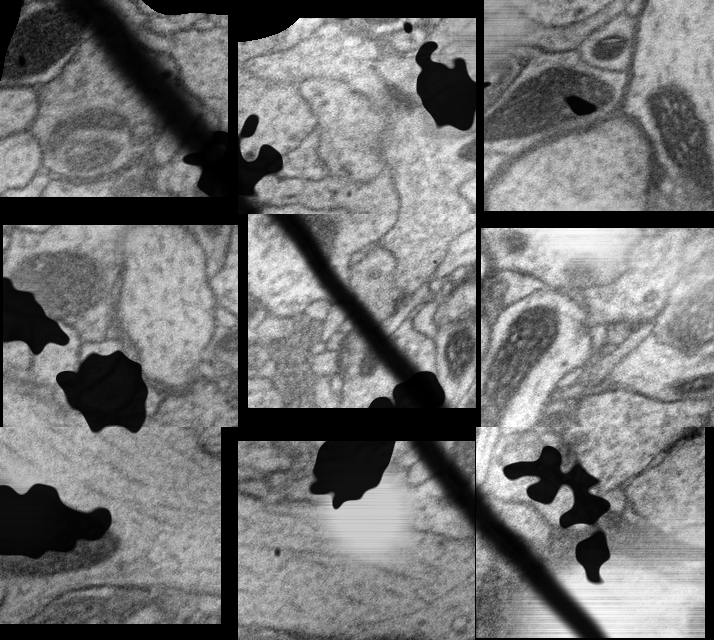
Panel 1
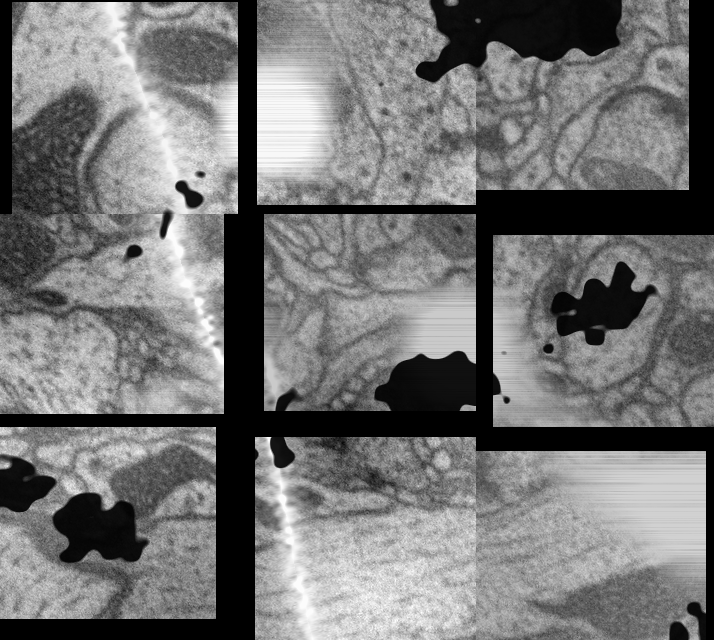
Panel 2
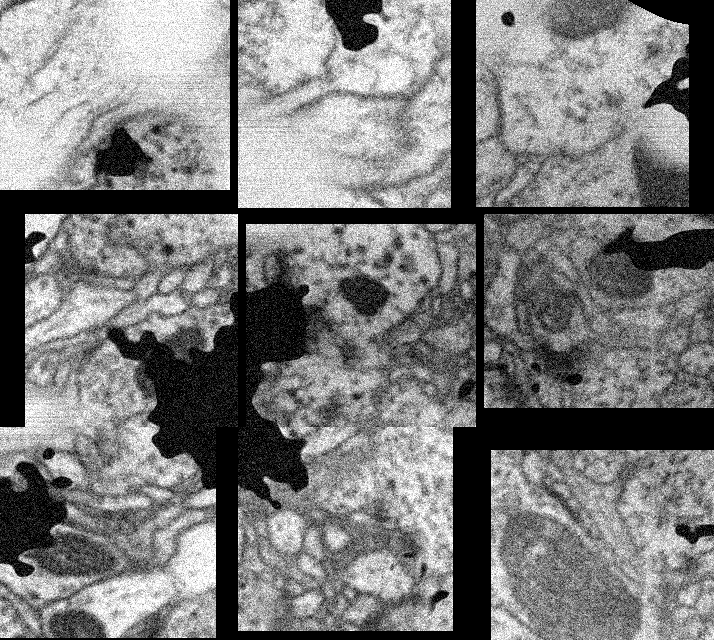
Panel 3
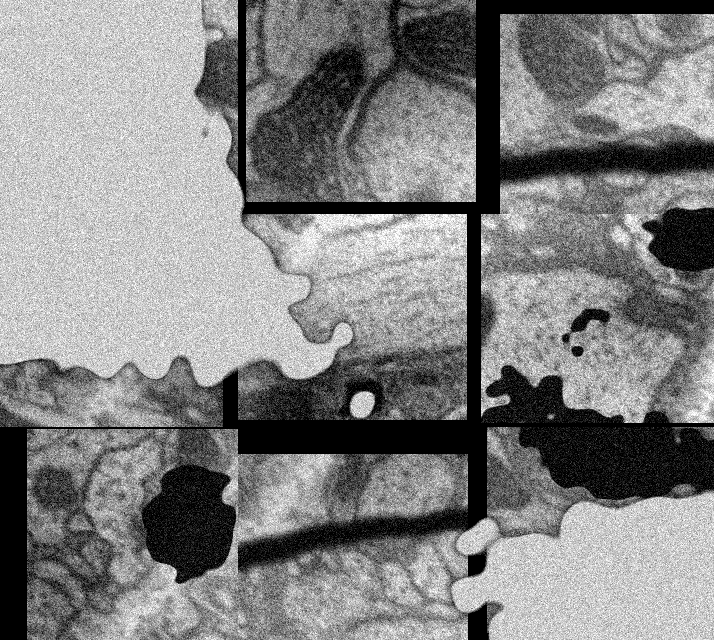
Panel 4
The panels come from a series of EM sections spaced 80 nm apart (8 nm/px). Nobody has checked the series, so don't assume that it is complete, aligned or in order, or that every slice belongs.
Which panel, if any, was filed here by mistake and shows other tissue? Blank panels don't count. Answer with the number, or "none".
3

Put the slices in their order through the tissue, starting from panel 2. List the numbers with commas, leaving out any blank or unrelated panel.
2, 4, 1

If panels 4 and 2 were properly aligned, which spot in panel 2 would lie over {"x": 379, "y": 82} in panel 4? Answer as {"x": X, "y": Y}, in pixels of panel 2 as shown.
{"x": 121, "y": 109}

